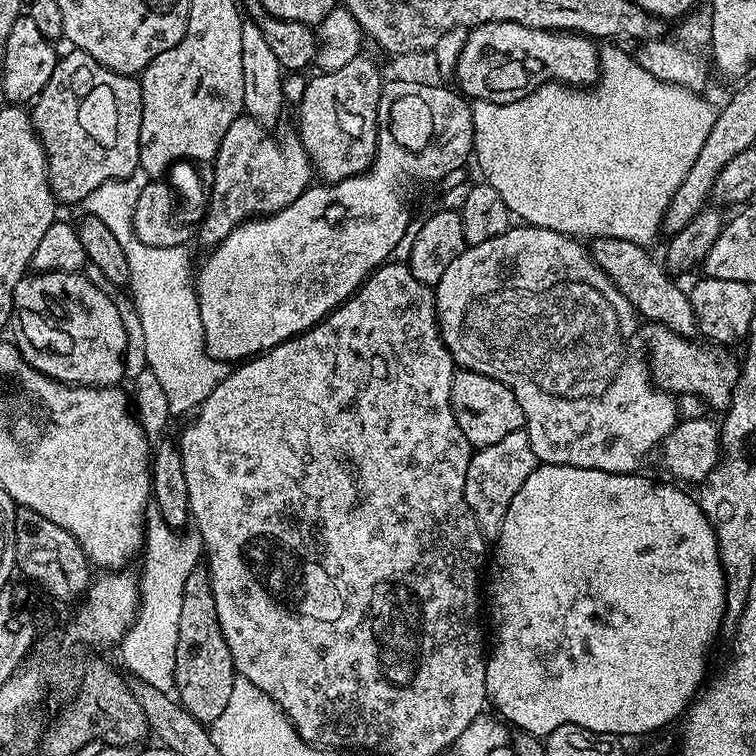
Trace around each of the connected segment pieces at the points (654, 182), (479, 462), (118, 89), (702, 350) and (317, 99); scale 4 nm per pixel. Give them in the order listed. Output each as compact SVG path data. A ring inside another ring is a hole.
M604 46L599 49L600 78L591 86L569 86L559 82L543 84L541 88L535 88L530 95L521 100L515 100L509 104L492 104L489 100L477 100L472 104L472 121L474 122L474 142L472 151L474 161L480 167L483 179L498 194L502 194L502 202L506 202L509 213L516 216L517 221L533 228L549 228L555 232L564 232L573 238L606 238L629 239L628 220L644 220L648 216L648 192L664 192L671 194L678 190L680 179L694 166L694 160L698 158L698 152L702 150L702 144L706 142L706 136L710 134L710 128L716 121L717 109L712 108L708 100L700 97L699 91L691 88L683 88L681 84L672 84L669 80L659 80L650 74L640 63L636 61L631 51L623 52L620 46Z
M524 430L506 434L506 438L502 438L502 442L494 442L494 446L473 451L470 466L466 470L464 497L485 541L495 541L500 535L502 522L506 522L506 510L510 510L510 502L514 502L514 494L522 490L522 482L530 478L530 474L536 467L538 467L538 461L530 446L527 431Z
M68 50L57 59L54 74L31 105L30 115L48 159L48 184L61 205L79 205L98 186L110 180L126 180L139 169L142 94L136 76L124 76L102 67L90 54Z
M648 322L643 325L642 335L646 345L646 355L648 357L648 366L652 373L652 383L662 391L669 394L681 396L682 394L696 394L708 403L709 409L719 410L727 409L728 403L732 401L732 392L736 388L736 382L740 378L741 365L736 364L727 356L727 351L721 350L716 346L709 346L707 343L699 342L695 339L680 336L674 330L670 330L661 324Z
M359 54L338 70L321 71L305 86L300 96L300 141L312 159L315 175L330 184L360 176L372 166L376 156L382 79L375 64L365 56Z

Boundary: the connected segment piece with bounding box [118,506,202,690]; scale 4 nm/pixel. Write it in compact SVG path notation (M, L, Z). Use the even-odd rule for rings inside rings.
M152 506L147 509L144 525L142 557L144 565L138 571L140 586L140 610L136 621L128 627L128 633L118 645L120 660L131 675L142 678L150 686L164 690L172 684L172 671L178 642L178 614L182 614L182 590L190 570L197 568L202 558L199 535L188 530L178 534L177 529L162 522L162 514ZM185 535L185 536L184 536ZM200 559L200 560L199 560Z

